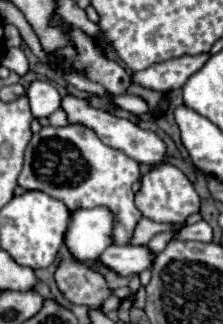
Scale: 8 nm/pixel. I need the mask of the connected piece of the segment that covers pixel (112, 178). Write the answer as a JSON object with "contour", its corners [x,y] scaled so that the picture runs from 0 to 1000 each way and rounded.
{"contour":[[[309,383],[283,395],[193,389],[175,414],[148,414],[130,457],[112,463],[112,506],[85,543],[85,568],[112,586],[184,586],[291,623],[318,654],[363,642],[480,636],[516,654],[516,753],[578,753],[596,704],[632,673],[632,654],[596,630],[587,593],[587,574],[605,556],[623,556],[623,543],[623,506],[561,469],[462,444],[399,395]]]}

